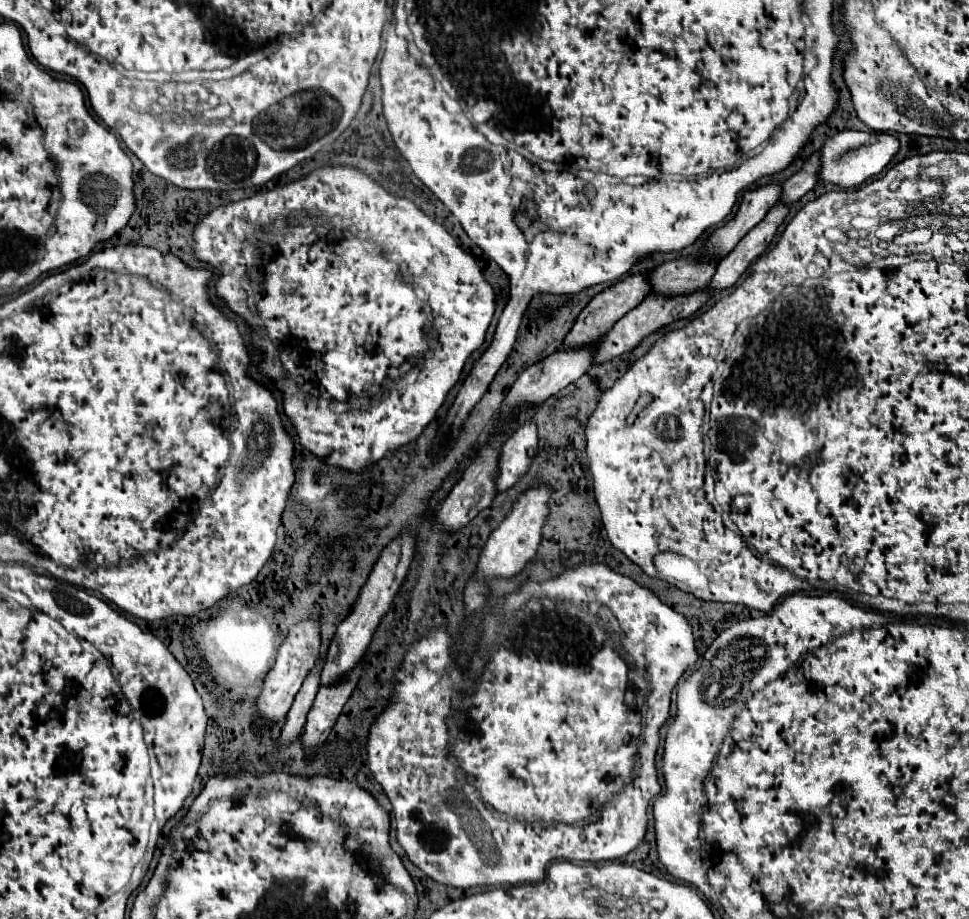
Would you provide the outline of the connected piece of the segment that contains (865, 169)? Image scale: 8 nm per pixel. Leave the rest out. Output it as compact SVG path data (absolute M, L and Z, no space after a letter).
M840 131L830 137L820 149L820 171L818 181L832 183L840 189L856 189L870 177L876 177L896 155L900 143L890 133L862 133L862 131Z

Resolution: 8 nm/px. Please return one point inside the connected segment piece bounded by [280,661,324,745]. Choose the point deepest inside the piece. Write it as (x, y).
(296, 718)

